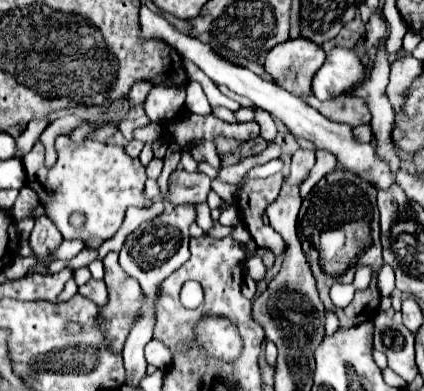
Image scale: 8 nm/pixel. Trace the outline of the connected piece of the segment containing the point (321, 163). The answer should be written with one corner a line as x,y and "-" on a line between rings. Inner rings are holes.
318,152
318,154
316,154
316,164
314,164
314,168
312,168
310,176
308,176
308,178
306,178
306,182
300,186
300,194
302,194
302,196
306,196
306,194
314,188
314,184
316,184
316,182
326,174
326,172
334,170
334,166
336,166
334,156
326,154
326,152

